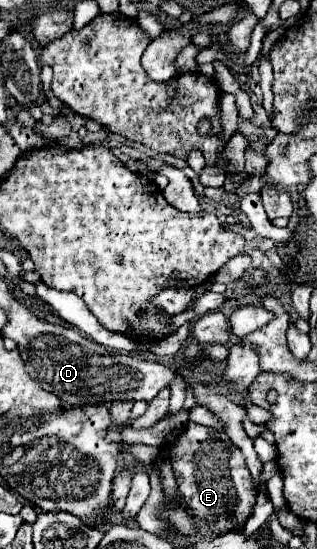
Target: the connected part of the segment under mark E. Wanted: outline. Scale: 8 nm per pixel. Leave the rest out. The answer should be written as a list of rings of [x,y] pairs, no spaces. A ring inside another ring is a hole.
[[[189,423],[185,431],[163,449],[173,465],[179,495],[195,517],[199,531],[227,533],[231,529],[243,529],[253,511],[257,489],[239,447],[235,447],[223,431]]]

